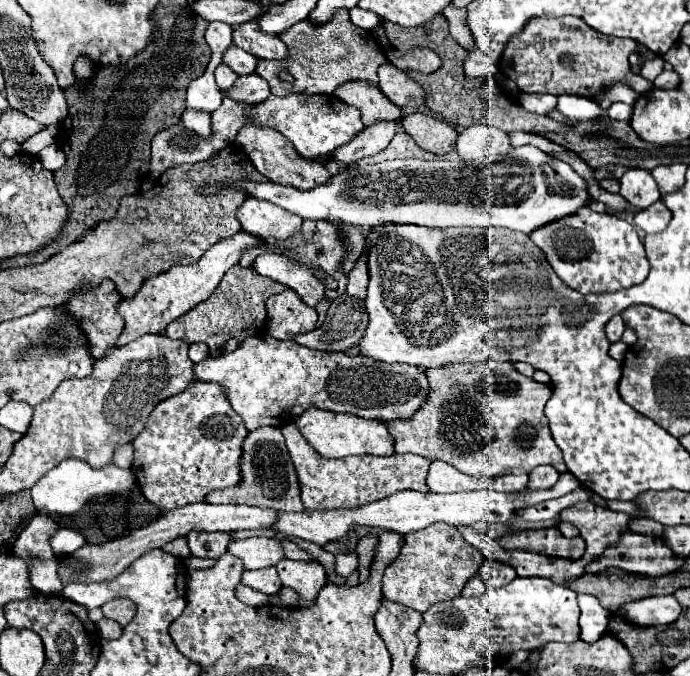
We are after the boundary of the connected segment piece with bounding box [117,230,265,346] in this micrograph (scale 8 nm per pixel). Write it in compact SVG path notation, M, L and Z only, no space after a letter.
M241 230L241 232L233 234L231 238L225 238L225 240L217 242L217 244L213 244L195 264L173 266L173 268L169 268L169 272L145 280L145 284L143 284L141 292L137 292L135 300L125 300L123 298L119 302L117 310L125 318L125 330L123 330L117 346L125 346L127 342L137 340L137 338L141 338L145 334L163 334L169 322L177 320L179 316L183 316L185 312L189 312L191 308L195 308L197 304L201 304L203 300L209 298L209 294L221 282L223 274L231 266L239 264L241 256L243 256L243 252L247 248L259 248L263 244L265 244L265 240L255 238L253 234L247 234L247 232Z

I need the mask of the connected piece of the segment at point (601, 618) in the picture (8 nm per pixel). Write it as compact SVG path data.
M579 594L579 607L580 638L587 644L593 644L605 634L605 628L609 624L609 612L601 608L599 600L585 594Z

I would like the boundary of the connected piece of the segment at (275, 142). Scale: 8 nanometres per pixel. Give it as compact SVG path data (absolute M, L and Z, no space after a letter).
M245 124L239 134L237 134L237 144L241 144L241 148L245 150L245 154L251 158L253 166L271 182L281 184L281 186L293 186L297 190L313 190L315 186L327 184L331 174L329 170L321 164L321 162L309 162L305 158L301 158L297 154L297 150L293 148L293 144L289 144L289 140L285 140L283 134L279 134L273 128L267 126L257 126L257 124Z

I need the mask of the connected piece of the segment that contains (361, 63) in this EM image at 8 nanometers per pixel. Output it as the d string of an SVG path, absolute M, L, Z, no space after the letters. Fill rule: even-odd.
M341 8L335 12L329 24L311 26L307 20L293 24L293 28L281 34L281 40L289 48L289 60L259 60L257 74L265 78L270 86L271 94L275 96L289 96L289 94L333 94L337 86L349 80L361 80L377 86L377 68L387 64L385 52L381 52L379 44L375 42L369 30L357 28L349 20L349 10ZM285 68L293 74L293 84L281 84L277 80L277 72Z

